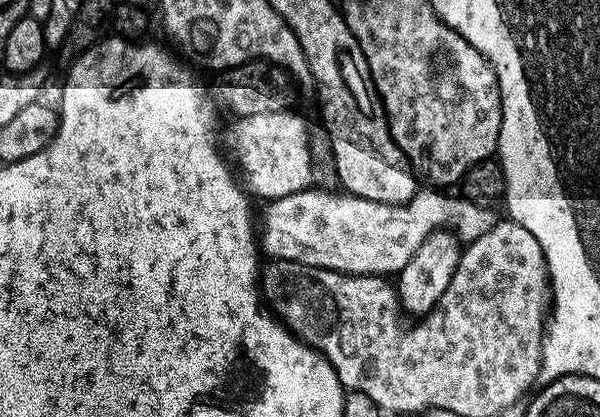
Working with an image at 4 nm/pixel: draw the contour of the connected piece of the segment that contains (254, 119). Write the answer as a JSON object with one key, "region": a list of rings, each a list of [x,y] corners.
{"region":[[[298,111],[248,115],[231,122],[224,129],[224,149],[240,174],[241,184],[255,198],[263,197],[267,203],[311,188],[314,157],[310,154],[310,129]]]}

